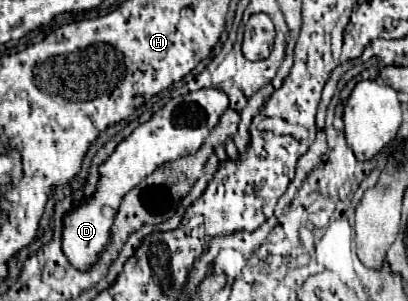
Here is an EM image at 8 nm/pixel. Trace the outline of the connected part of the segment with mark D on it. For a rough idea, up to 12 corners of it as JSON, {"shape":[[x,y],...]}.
{"shape":[[227,95],[173,97],[99,165],[63,217],[61,249],[89,269],[123,195],[197,151]]}

